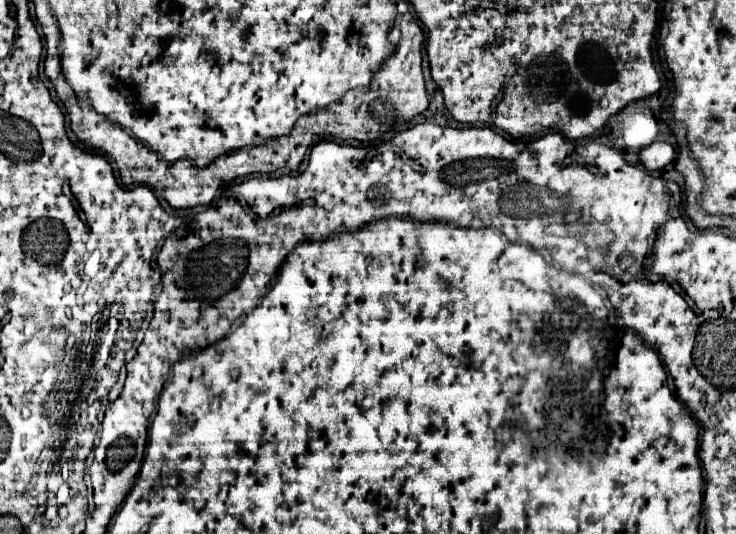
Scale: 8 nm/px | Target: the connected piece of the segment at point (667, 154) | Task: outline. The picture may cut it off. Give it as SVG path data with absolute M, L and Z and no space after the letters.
M654 141L652 145L640 149L638 159L648 171L664 169L668 163L675 160L676 149L664 141Z

